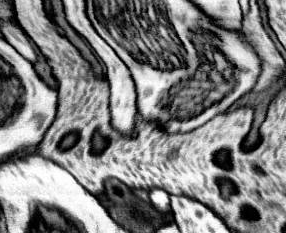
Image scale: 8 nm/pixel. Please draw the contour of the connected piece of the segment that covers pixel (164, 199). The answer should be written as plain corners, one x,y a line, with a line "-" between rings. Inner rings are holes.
155,188
150,190
149,199
154,209
162,215
171,213
169,194
166,191

